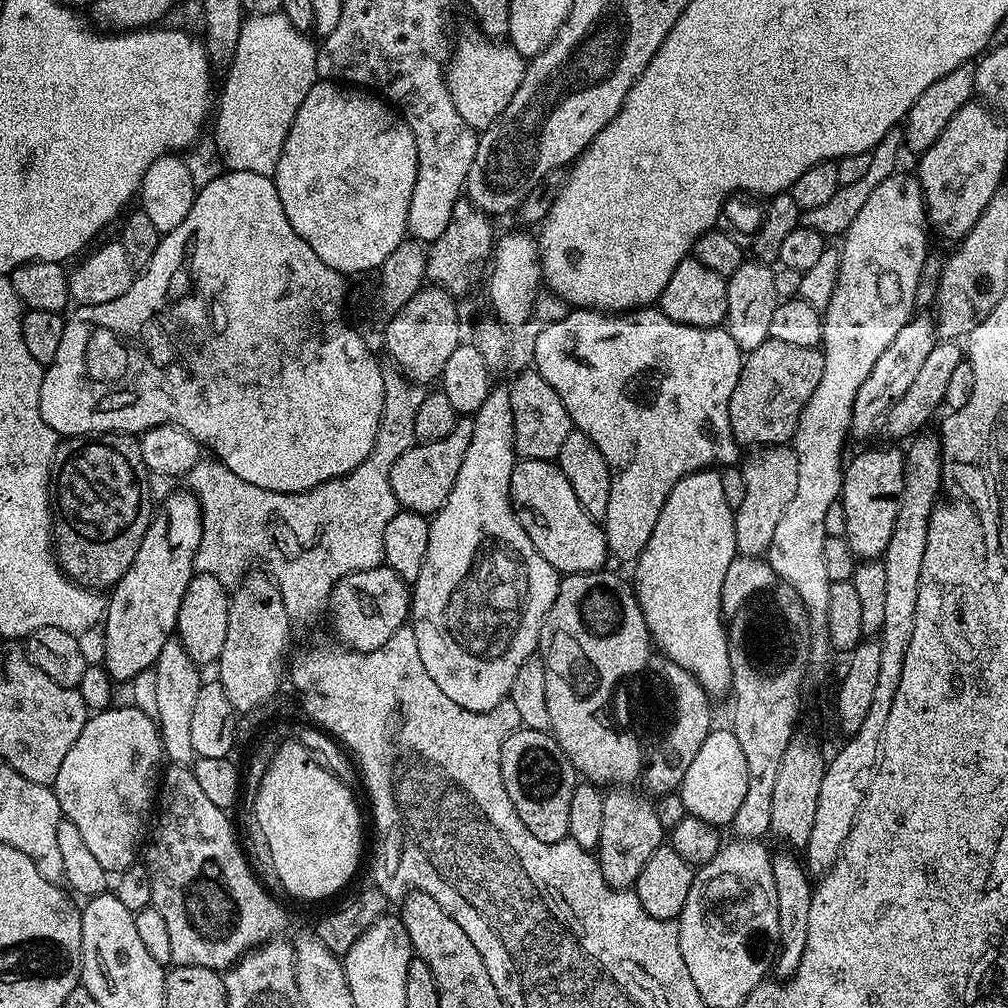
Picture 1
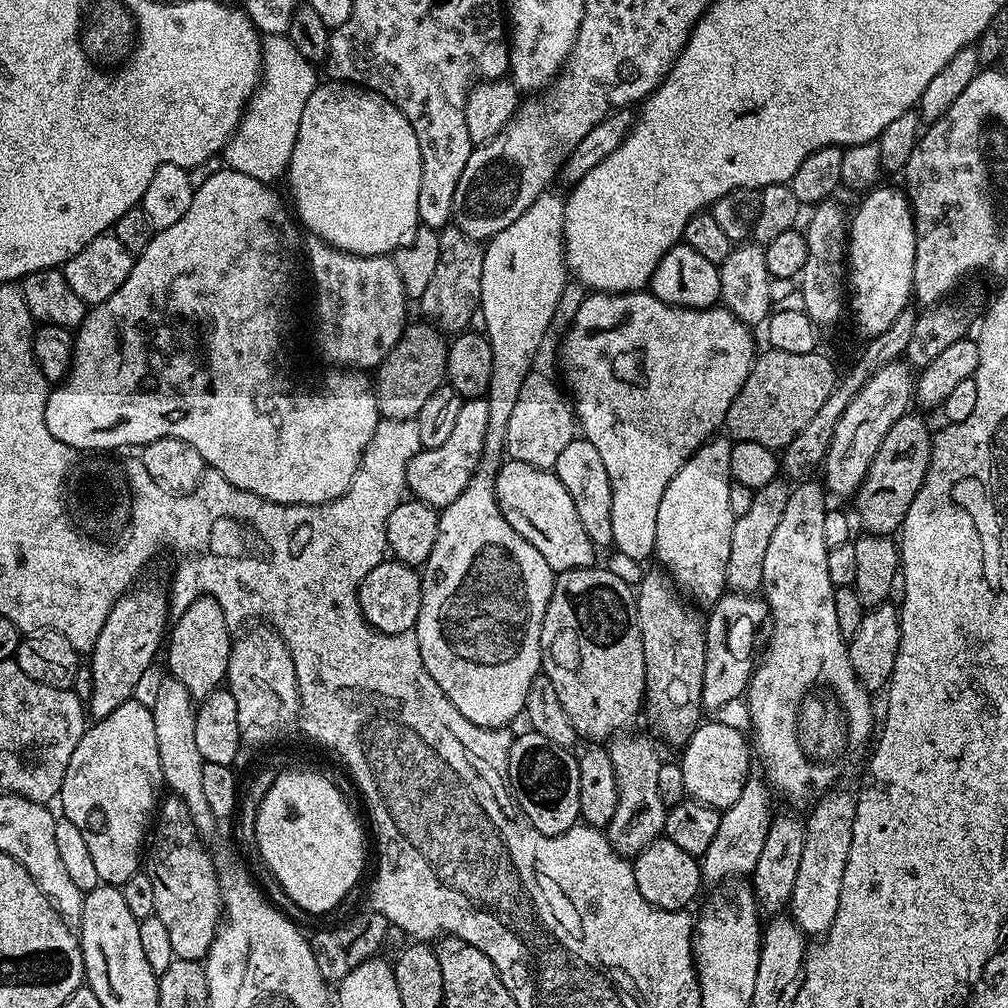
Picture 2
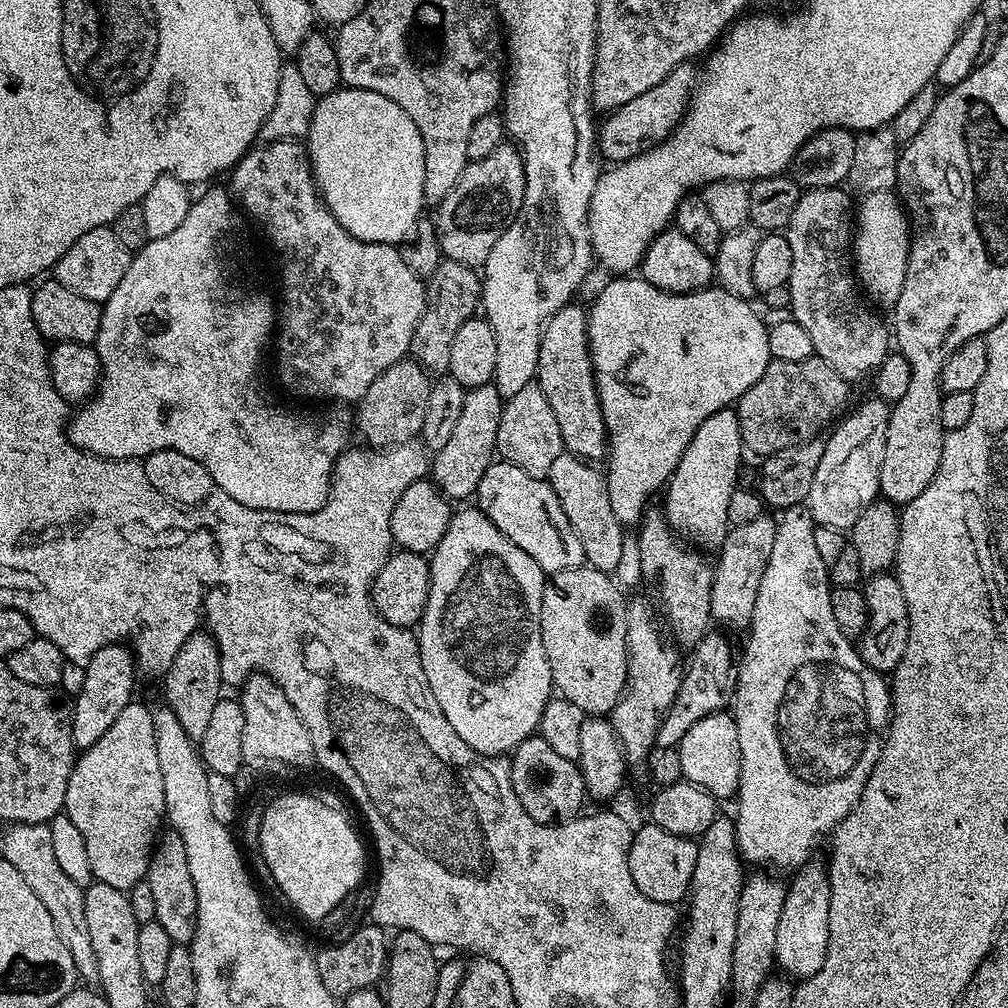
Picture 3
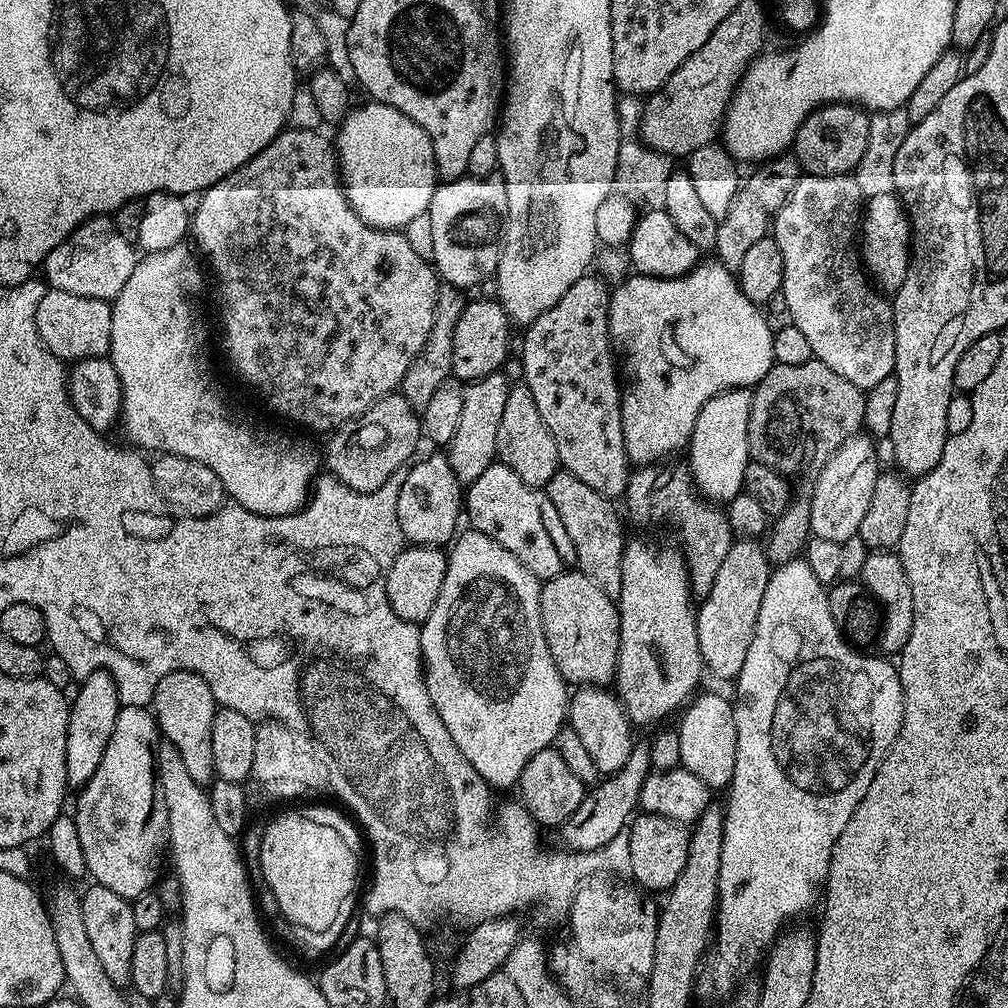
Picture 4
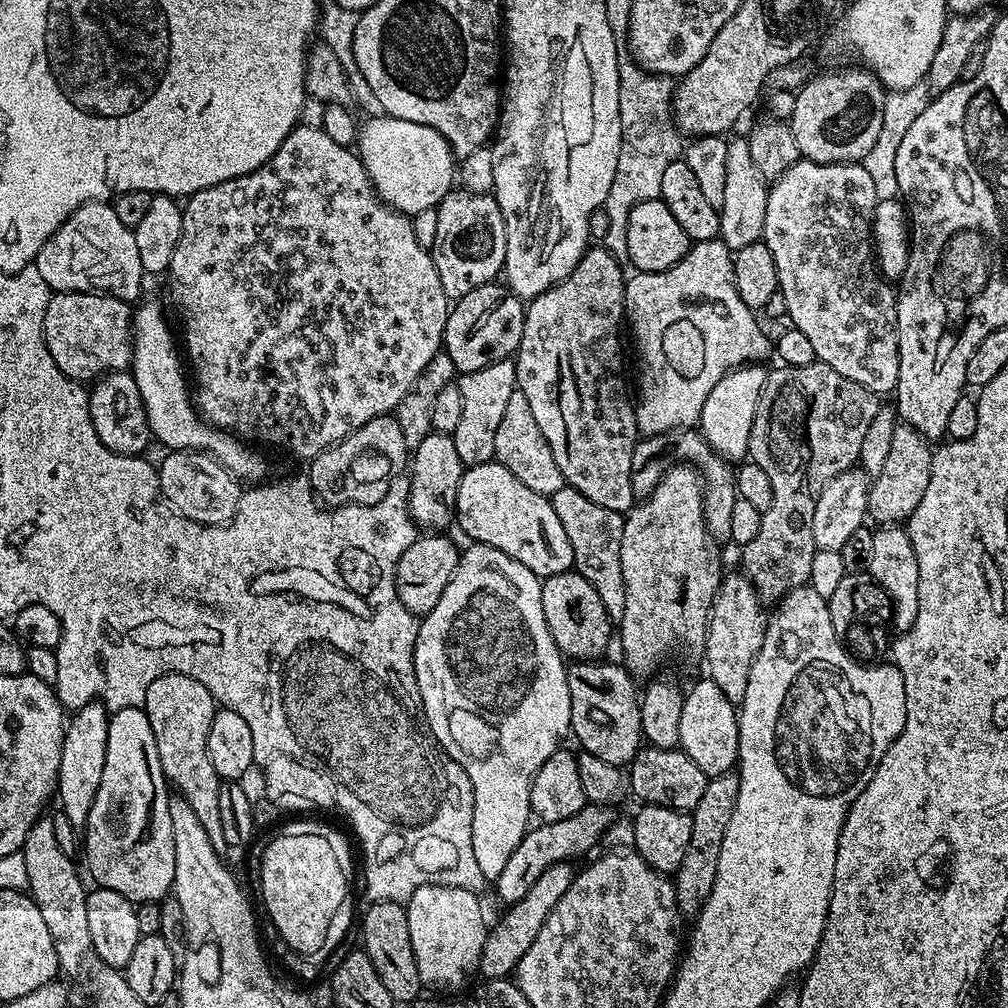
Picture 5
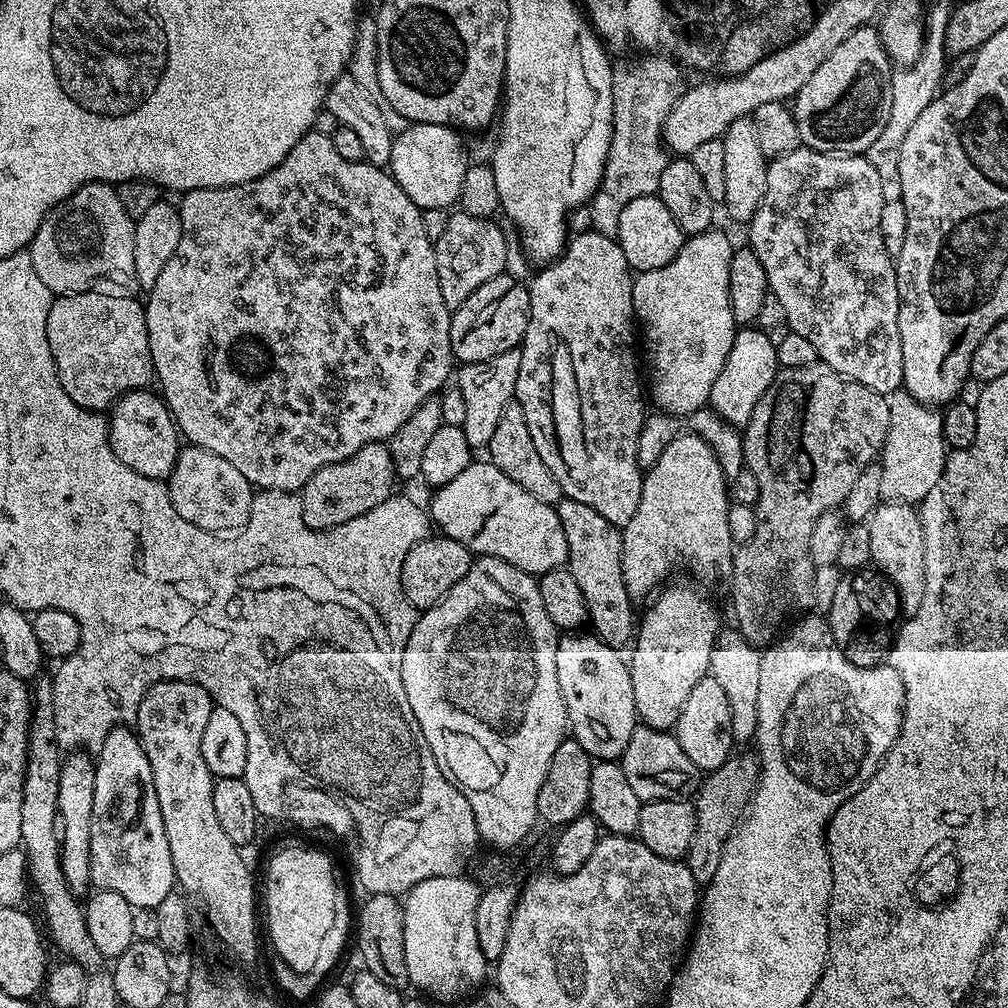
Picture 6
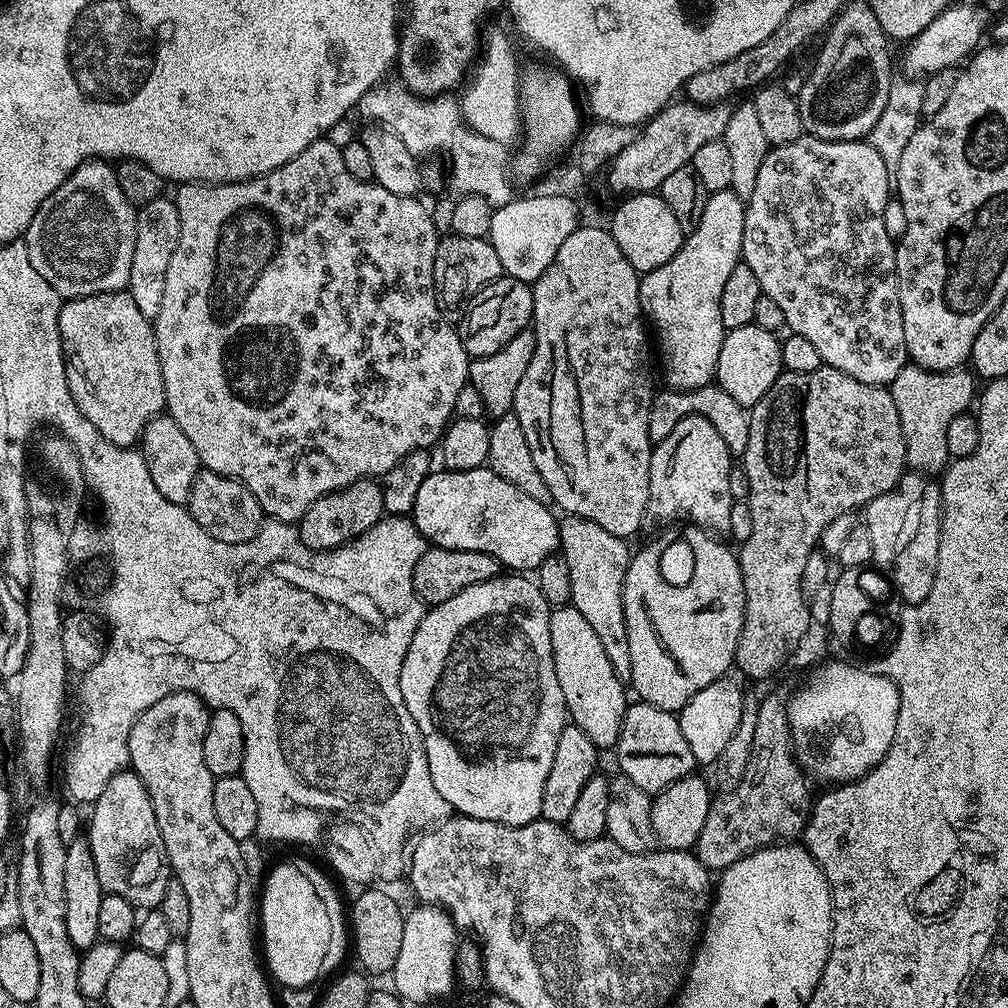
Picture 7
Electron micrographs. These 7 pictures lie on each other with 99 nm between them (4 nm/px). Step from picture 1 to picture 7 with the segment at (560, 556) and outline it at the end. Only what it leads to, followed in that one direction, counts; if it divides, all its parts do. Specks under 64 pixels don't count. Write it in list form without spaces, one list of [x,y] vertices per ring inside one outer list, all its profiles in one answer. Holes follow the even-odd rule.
[[[487,466],[461,472],[439,471],[432,470],[422,482],[410,513],[425,541],[431,542],[437,548],[474,550],[490,554],[508,570],[539,569],[540,563],[559,549],[560,525],[557,517],[552,517],[553,509],[549,505],[534,502],[530,494],[522,494],[518,486],[510,486],[506,478],[494,474]]]

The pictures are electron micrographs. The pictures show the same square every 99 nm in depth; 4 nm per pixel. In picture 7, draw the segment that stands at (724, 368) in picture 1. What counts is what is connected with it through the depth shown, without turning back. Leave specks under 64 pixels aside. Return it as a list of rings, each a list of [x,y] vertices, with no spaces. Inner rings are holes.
[[[734,191],[714,192],[709,195],[702,222],[692,232],[687,233],[683,246],[658,270],[650,270],[640,277],[640,307],[643,315],[650,321],[650,328],[656,331],[656,340],[660,343],[660,360],[664,363],[664,380],[669,389],[677,392],[692,392],[696,388],[705,388],[713,383],[718,366],[718,353],[722,351],[722,342],[726,331],[722,322],[720,299],[726,278],[730,270],[741,263],[740,243],[744,229],[745,201]]]

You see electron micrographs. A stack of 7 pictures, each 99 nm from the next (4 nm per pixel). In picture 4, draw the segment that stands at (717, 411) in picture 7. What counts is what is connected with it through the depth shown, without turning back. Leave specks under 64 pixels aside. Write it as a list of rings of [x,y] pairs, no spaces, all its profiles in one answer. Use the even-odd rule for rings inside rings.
[[[657,462],[640,466],[629,475],[622,503],[628,507],[627,519],[640,528],[660,528],[665,524],[680,535],[679,547],[688,564],[688,581],[693,597],[705,600],[714,586],[718,569],[730,554],[733,542],[727,511],[719,503],[700,495],[687,463]]]

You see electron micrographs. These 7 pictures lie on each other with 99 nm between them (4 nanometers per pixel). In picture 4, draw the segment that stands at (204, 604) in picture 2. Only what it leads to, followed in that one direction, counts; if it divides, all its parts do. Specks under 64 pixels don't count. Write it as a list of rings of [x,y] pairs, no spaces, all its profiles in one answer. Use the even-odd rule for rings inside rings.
[[[171,672],[158,682],[152,695],[150,711],[156,717],[159,735],[178,750],[182,762],[194,782],[211,785],[216,771],[214,770],[214,749],[210,743],[210,730],[218,705],[210,686],[197,672]]]

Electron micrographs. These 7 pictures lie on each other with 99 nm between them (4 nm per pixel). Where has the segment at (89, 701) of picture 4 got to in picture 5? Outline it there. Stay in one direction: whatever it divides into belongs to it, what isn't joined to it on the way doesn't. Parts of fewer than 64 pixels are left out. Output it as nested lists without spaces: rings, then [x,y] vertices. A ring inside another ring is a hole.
[[[93,702],[75,709],[64,730],[62,762],[58,766],[55,795],[58,800],[60,796],[60,808],[64,811],[69,826],[77,830],[87,825],[90,818],[90,806],[94,806],[98,786],[102,783],[102,766],[106,766],[109,715],[109,709],[103,704]]]

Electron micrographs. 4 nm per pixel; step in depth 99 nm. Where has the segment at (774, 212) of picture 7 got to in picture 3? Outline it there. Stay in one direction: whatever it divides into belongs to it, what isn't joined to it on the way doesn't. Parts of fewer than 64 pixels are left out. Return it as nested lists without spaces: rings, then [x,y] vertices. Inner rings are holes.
[[[843,187],[839,188],[809,188],[801,195],[798,206],[794,206],[794,214],[790,214],[790,222],[786,229],[786,235],[790,242],[790,251],[794,254],[794,266],[790,266],[790,278],[788,279],[788,289],[790,290],[790,316],[798,322],[798,326],[806,329],[806,334],[810,334],[810,342],[814,342],[814,353],[821,356],[826,363],[834,366],[838,374],[849,382],[860,380],[864,375],[875,373],[880,363],[887,358],[890,351],[890,328],[883,324],[874,313],[871,312],[869,301],[862,295],[862,289],[857,281],[854,271],[854,200],[847,191],[844,193]]]

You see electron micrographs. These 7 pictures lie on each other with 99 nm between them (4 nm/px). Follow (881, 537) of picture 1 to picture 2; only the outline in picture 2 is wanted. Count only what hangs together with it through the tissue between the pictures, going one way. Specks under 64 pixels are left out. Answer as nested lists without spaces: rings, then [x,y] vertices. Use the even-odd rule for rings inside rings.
[[[905,414],[894,422],[894,426],[890,426],[886,438],[882,438],[882,446],[878,446],[878,454],[874,454],[874,462],[870,462],[870,470],[866,470],[866,478],[855,494],[855,519],[858,524],[860,519],[865,533],[886,537],[899,533],[906,510],[910,510],[910,502],[914,502],[928,473],[933,433],[928,432],[928,424],[922,417],[912,415]]]

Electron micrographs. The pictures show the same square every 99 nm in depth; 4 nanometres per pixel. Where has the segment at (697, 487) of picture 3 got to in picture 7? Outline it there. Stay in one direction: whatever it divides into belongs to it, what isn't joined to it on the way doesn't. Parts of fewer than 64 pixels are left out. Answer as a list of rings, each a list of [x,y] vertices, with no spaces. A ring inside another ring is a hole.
[[[753,323],[727,329],[722,351],[718,353],[715,383],[722,390],[726,390],[726,394],[730,394],[734,402],[741,404],[745,410],[750,410],[764,397],[766,390],[774,386],[784,368],[780,341],[781,337],[777,333],[762,330],[762,326]]]

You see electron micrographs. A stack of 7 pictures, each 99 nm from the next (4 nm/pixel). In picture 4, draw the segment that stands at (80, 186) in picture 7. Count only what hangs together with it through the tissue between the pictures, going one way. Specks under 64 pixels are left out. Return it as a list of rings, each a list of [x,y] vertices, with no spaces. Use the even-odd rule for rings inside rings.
[[[107,215],[93,216],[79,224],[68,235],[68,239],[50,250],[43,262],[42,272],[48,275],[47,283],[51,287],[66,290],[66,294],[111,302],[120,293],[122,286],[126,286],[130,274],[134,274],[137,259],[137,249],[129,240],[122,238],[122,234],[118,234],[115,219]]]

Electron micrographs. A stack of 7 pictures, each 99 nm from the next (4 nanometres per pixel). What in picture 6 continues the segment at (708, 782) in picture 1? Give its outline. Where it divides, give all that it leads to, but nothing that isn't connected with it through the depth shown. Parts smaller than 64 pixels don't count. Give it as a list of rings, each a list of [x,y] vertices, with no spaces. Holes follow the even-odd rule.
[[[711,674],[703,676],[690,690],[690,698],[686,698],[686,706],[682,706],[682,714],[674,729],[676,741],[686,750],[686,758],[707,774],[722,766],[734,752],[732,738],[732,719],[730,718],[730,702],[726,700],[726,690],[722,690]]]

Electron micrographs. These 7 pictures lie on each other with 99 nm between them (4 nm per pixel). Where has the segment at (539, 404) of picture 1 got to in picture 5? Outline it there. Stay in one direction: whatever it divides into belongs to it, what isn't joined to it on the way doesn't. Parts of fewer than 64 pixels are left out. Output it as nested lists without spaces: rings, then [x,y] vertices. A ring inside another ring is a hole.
[[[516,391],[510,394],[506,410],[502,414],[502,423],[494,437],[495,463],[506,466],[518,482],[530,486],[534,494],[542,494],[551,498],[555,492],[566,487],[562,470],[558,470],[558,462],[554,462],[554,454],[550,454],[550,446],[546,438],[542,438],[542,430],[538,430],[538,421],[530,410],[530,402],[526,394]]]

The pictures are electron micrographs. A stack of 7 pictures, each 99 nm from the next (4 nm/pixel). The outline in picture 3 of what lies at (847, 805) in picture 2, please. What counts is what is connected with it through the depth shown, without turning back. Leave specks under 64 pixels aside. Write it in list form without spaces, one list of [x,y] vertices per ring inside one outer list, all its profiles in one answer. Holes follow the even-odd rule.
[[[819,858],[807,860],[801,868],[795,869],[793,876],[796,877],[788,884],[786,902],[782,906],[782,918],[778,918],[778,935],[774,937],[774,964],[779,971],[781,968],[785,972],[781,972],[785,977],[803,982],[818,974],[818,970],[822,970],[822,962],[826,962],[826,950],[830,942],[830,882],[825,861],[820,861]]]

